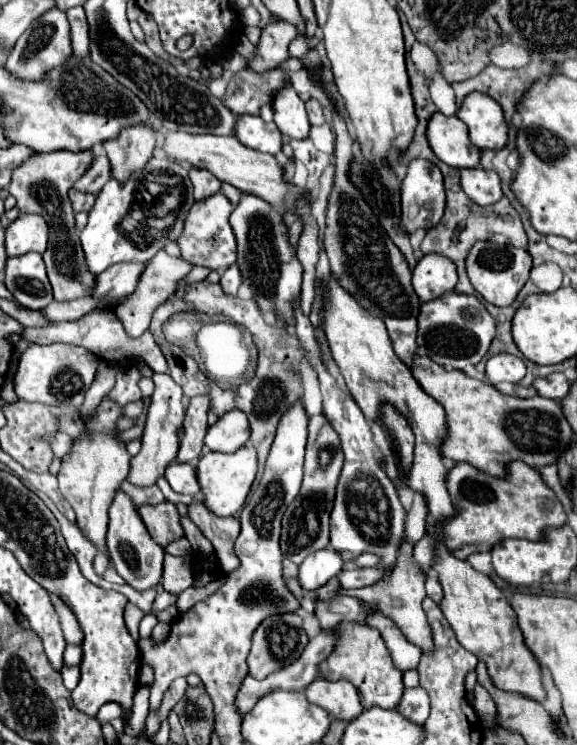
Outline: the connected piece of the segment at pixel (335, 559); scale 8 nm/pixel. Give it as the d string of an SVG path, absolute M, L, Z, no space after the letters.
M320 549L314 555L308 555L306 561L300 565L300 585L306 591L318 589L324 583L328 583L332 577L336 577L344 567L344 559L334 549Z

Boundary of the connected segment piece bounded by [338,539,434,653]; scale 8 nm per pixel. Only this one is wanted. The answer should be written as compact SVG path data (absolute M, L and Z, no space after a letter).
M404 541L402 547L400 547L400 555L398 555L398 561L396 561L396 567L394 571L390 573L390 579L386 579L386 583L374 583L374 585L368 585L368 587L362 587L362 589L340 589L338 593L340 595L347 595L350 597L358 597L358 599L364 599L364 601L370 601L370 603L378 603L378 611L390 615L398 627L402 629L402 633L406 635L406 639L410 643L416 643L424 653L430 653L434 651L434 639L432 639L432 627L424 615L424 609L422 609L422 599L426 597L424 593L424 581L426 581L426 573L420 569L420 565L416 563L414 555L412 555L412 549L414 549L414 543L412 541Z

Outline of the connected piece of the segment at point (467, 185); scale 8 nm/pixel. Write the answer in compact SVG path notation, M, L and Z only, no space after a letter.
M462 169L462 189L478 205L492 205L502 199L500 177L486 169Z

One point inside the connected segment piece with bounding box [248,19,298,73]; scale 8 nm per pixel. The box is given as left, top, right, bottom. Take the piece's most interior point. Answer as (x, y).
(272, 50)

